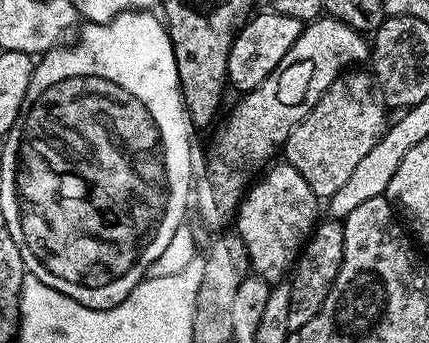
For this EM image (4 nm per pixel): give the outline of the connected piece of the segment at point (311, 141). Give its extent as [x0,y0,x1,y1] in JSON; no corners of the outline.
[282,70,388,200]

